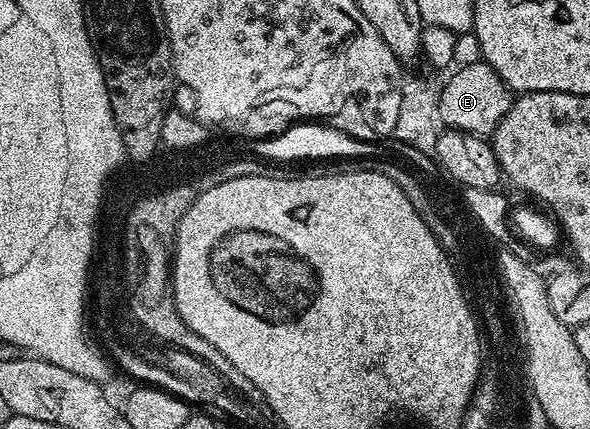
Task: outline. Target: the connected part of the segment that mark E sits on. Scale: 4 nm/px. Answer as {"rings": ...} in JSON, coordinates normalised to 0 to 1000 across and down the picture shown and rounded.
{"rings":[[[817,142],[773,154],[764,170],[758,196],[744,203],[747,282],[753,298],[817,319],[837,317],[842,291],[849,291],[849,273],[856,273],[856,263],[863,263],[866,252],[866,205],[856,198],[856,189],[849,189],[849,179],[842,179],[831,152]]]}

